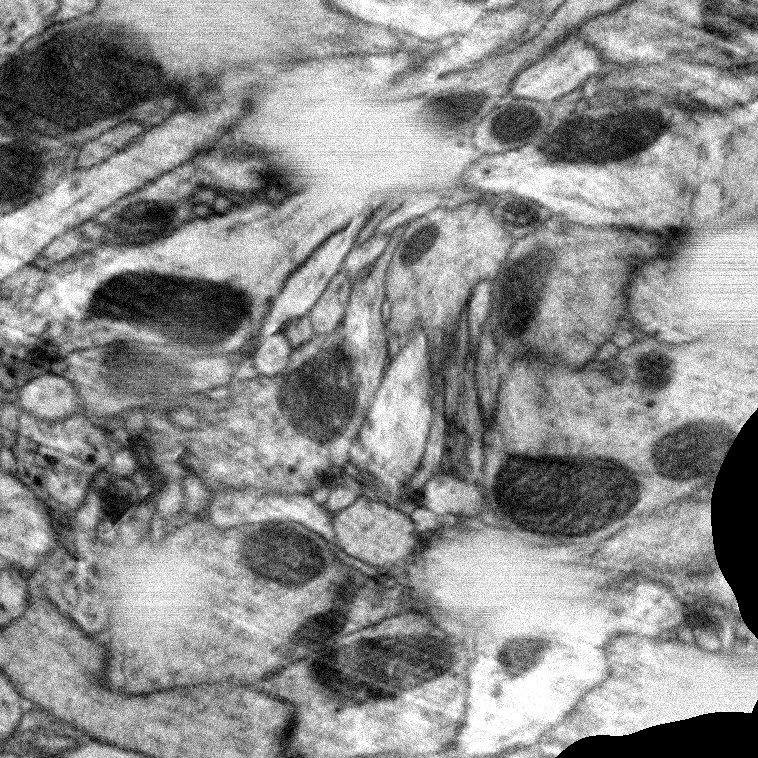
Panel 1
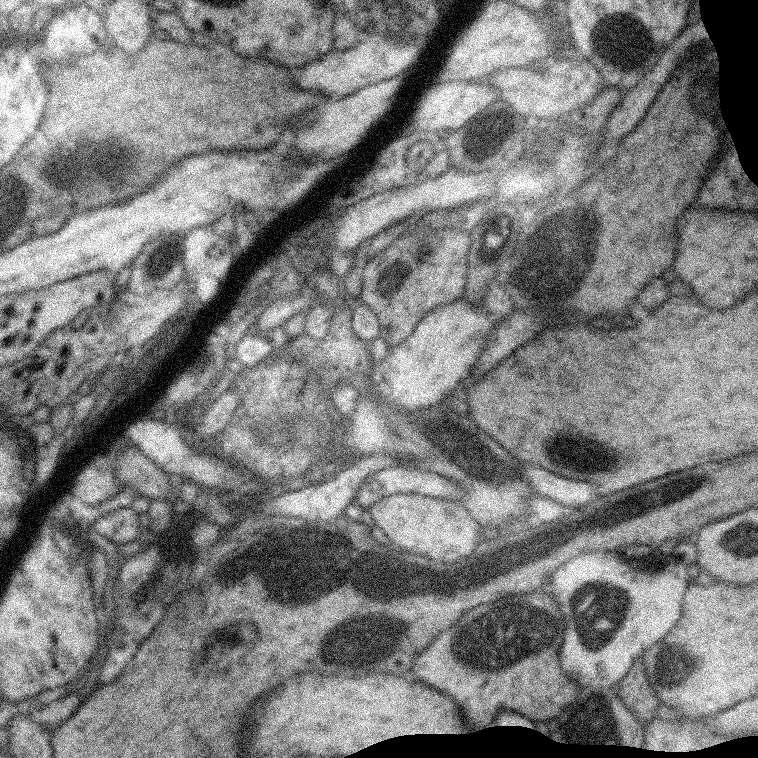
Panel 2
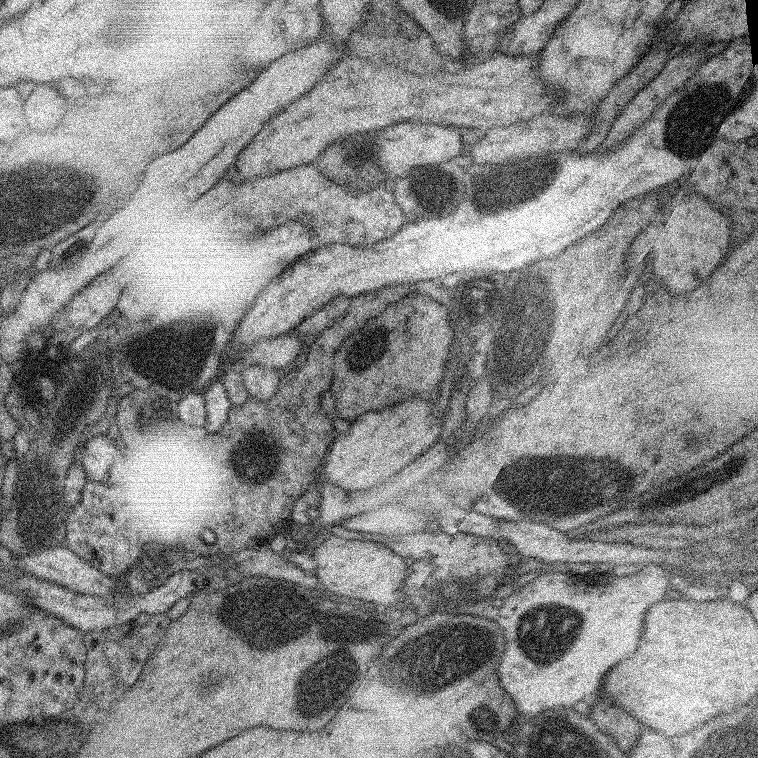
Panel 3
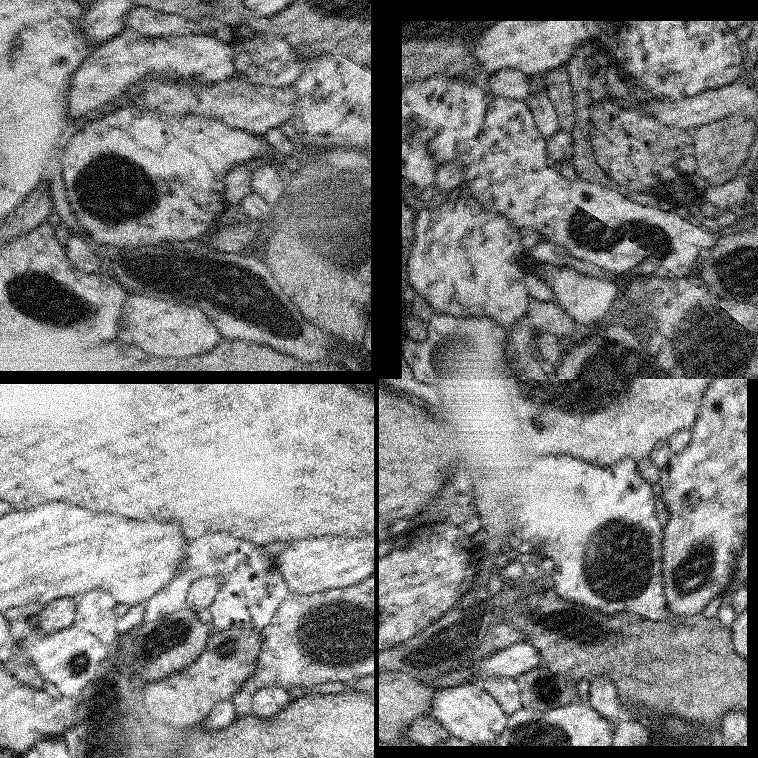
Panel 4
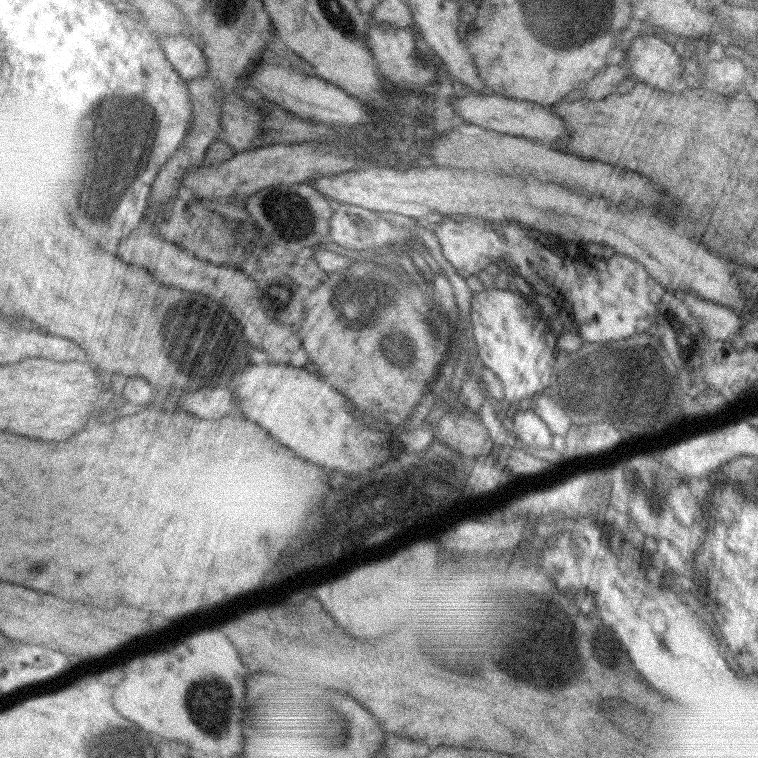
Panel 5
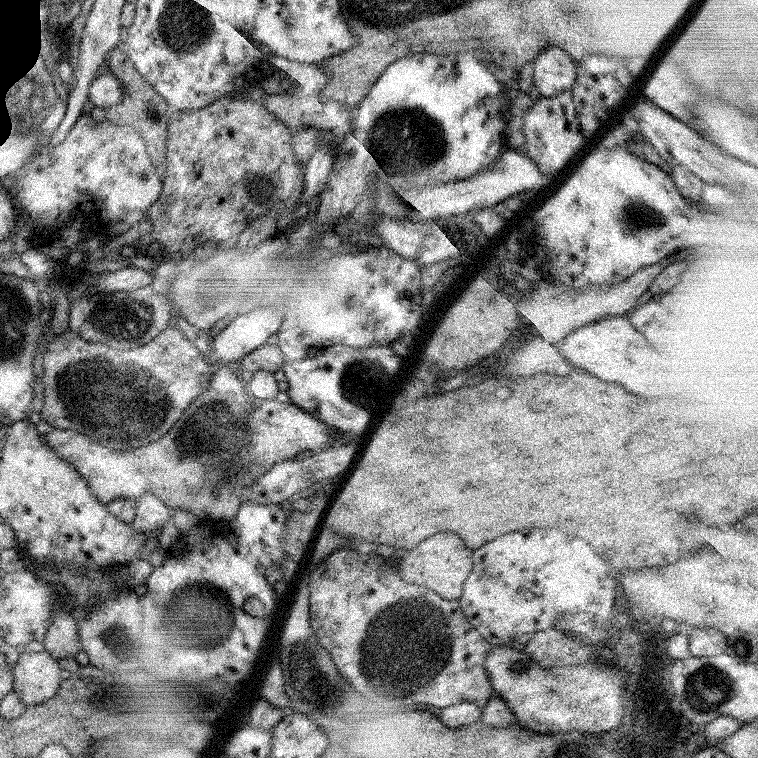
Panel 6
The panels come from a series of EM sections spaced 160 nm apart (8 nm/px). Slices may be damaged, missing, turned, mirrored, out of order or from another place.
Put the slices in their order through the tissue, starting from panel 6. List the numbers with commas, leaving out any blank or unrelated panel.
6, 4, 5, 2, 3, 1

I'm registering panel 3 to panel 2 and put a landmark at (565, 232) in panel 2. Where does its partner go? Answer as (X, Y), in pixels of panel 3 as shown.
(549, 277)

